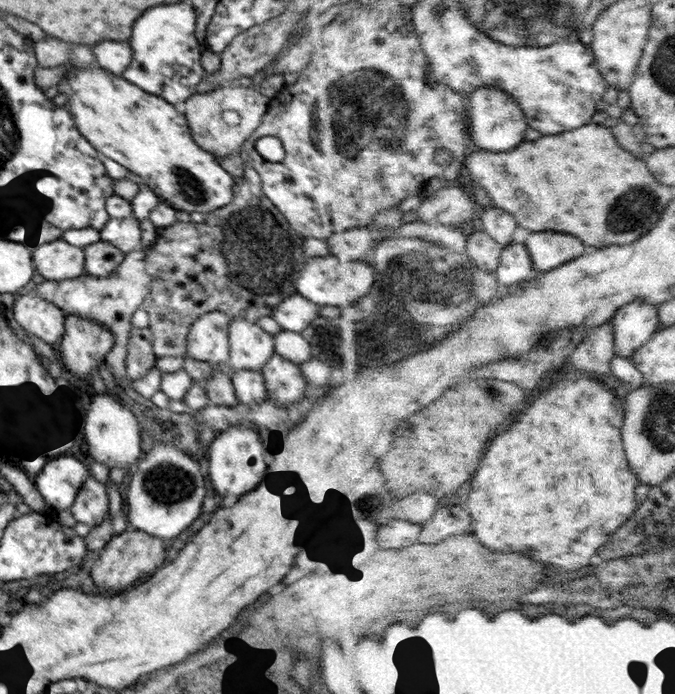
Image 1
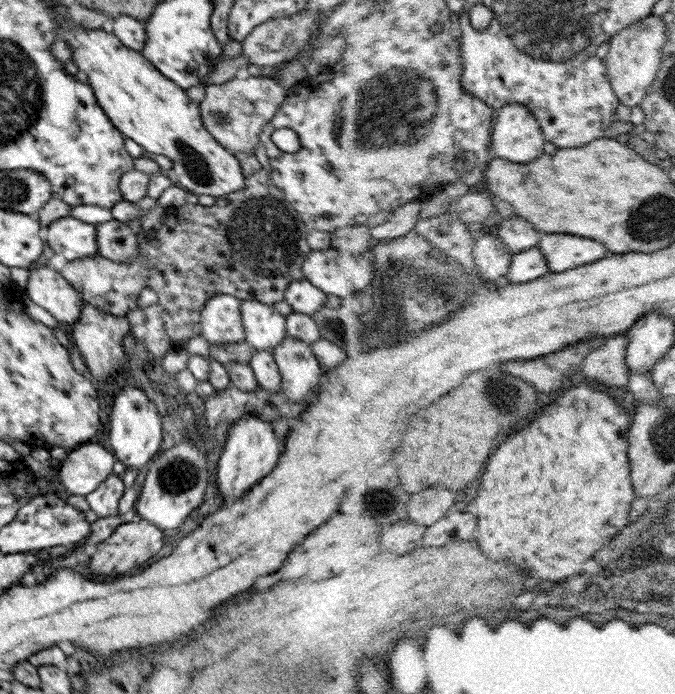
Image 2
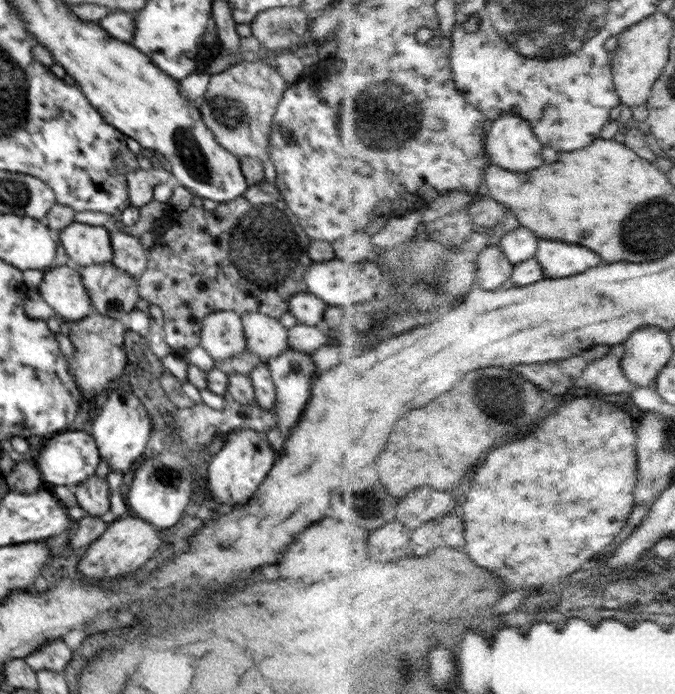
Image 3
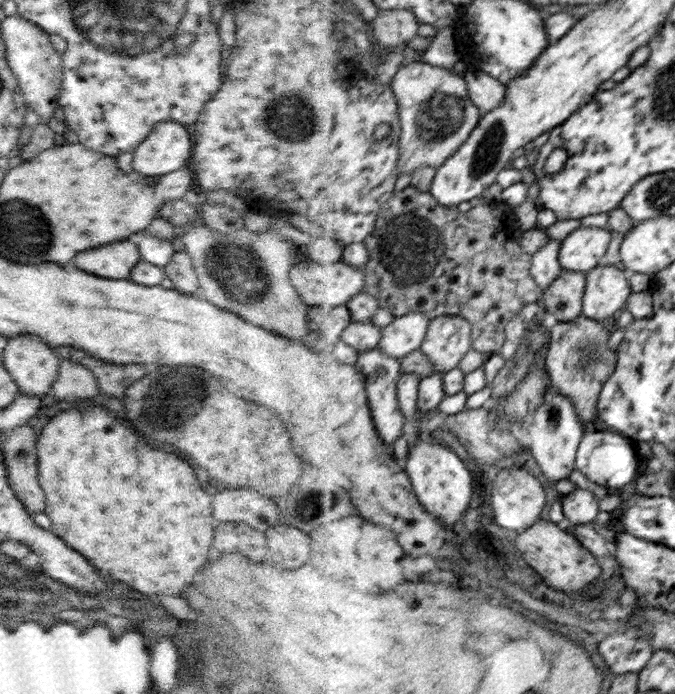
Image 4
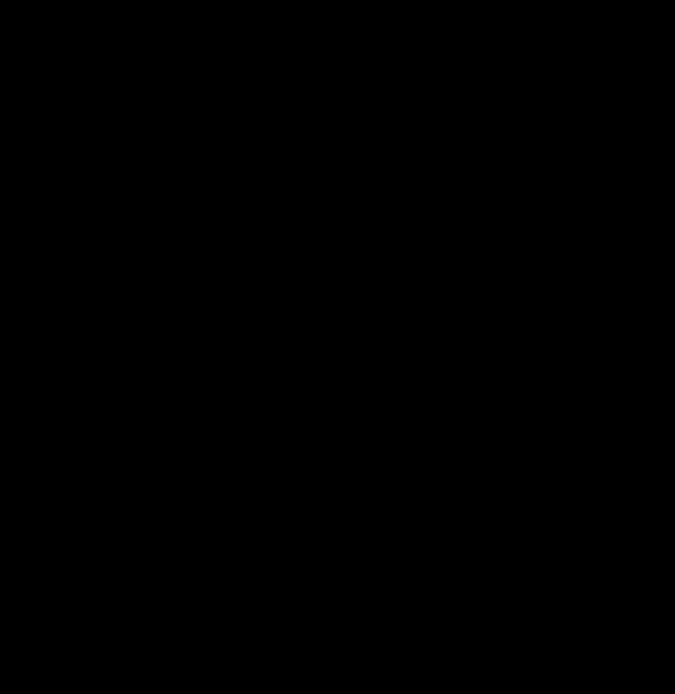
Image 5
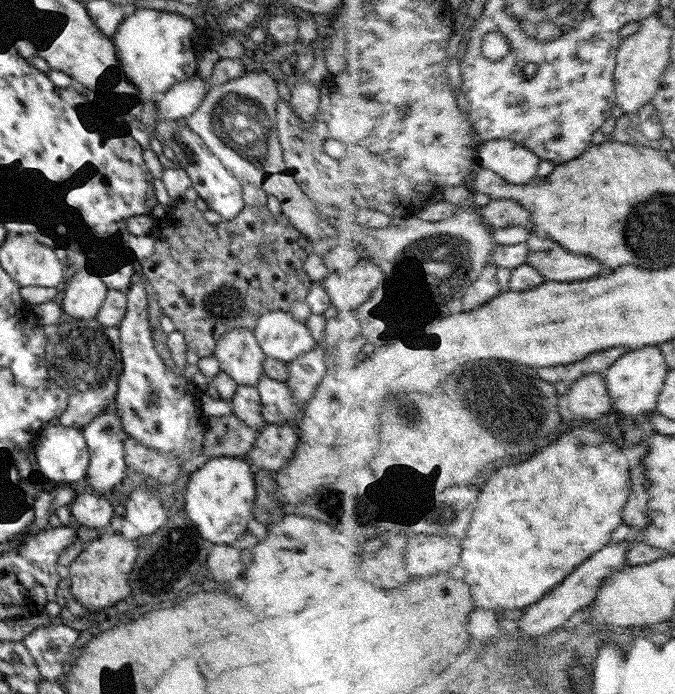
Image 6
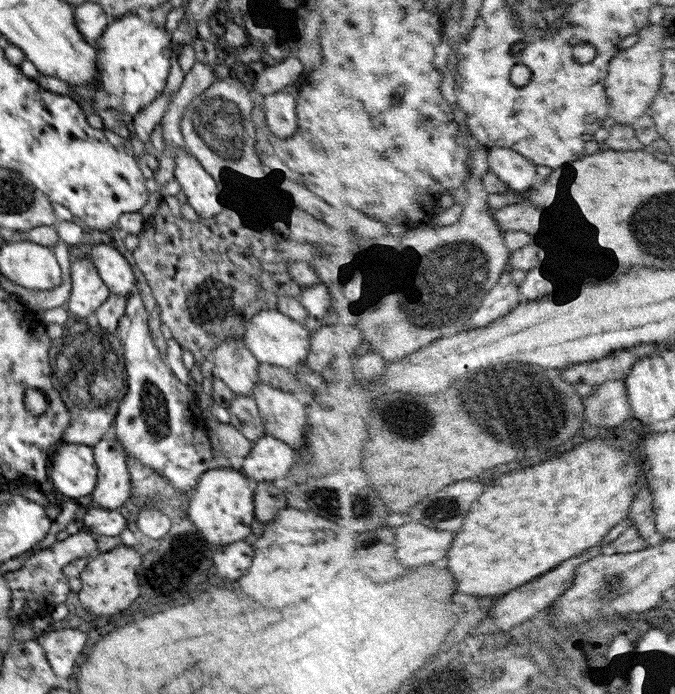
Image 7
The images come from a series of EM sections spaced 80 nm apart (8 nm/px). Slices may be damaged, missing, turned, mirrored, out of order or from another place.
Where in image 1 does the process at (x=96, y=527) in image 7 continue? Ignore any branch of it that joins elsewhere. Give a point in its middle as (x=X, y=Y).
(x=92, y=506)

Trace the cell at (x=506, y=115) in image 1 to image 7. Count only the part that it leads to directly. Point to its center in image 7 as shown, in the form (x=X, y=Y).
(x=521, y=173)

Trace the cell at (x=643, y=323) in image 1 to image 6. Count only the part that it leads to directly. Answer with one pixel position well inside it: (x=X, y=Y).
(x=636, y=383)

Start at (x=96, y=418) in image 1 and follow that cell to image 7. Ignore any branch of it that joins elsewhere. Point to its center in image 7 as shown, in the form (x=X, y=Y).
(x=113, y=490)

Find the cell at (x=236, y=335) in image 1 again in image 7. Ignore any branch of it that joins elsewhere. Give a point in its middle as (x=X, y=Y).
(x=272, y=338)

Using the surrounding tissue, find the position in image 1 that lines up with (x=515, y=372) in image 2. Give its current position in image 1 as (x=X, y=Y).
(x=507, y=374)

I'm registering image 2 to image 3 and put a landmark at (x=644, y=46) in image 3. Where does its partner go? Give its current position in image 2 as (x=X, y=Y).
(x=638, y=53)

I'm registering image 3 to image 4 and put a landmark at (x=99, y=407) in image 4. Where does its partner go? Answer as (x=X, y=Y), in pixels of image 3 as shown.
(x=575, y=407)

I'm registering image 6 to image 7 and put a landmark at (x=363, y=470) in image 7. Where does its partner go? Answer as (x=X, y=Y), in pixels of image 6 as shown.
(x=368, y=469)

